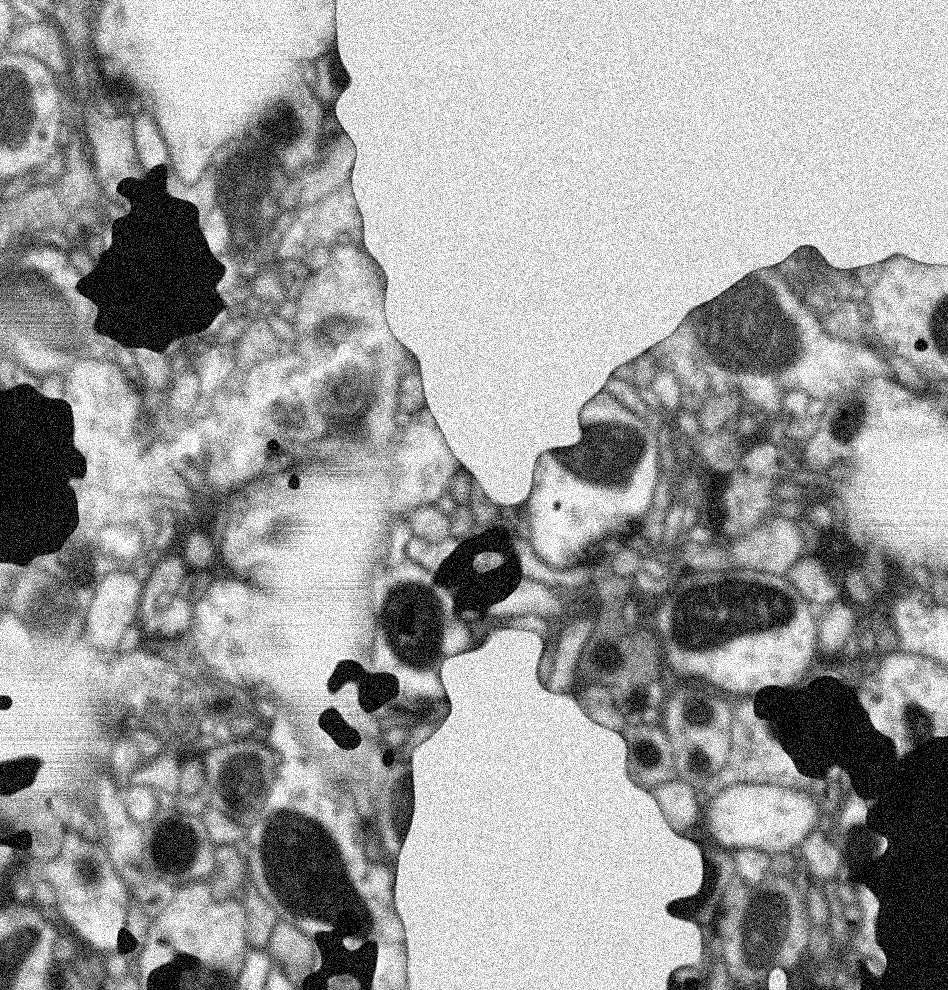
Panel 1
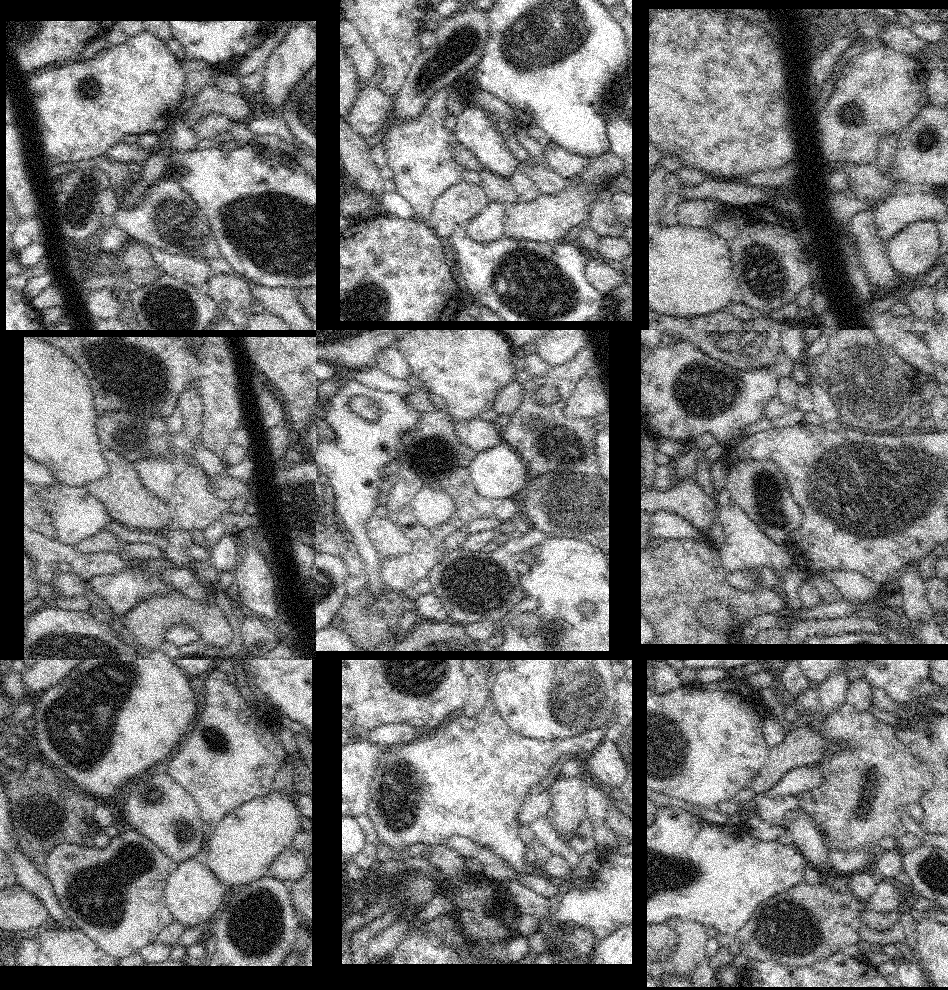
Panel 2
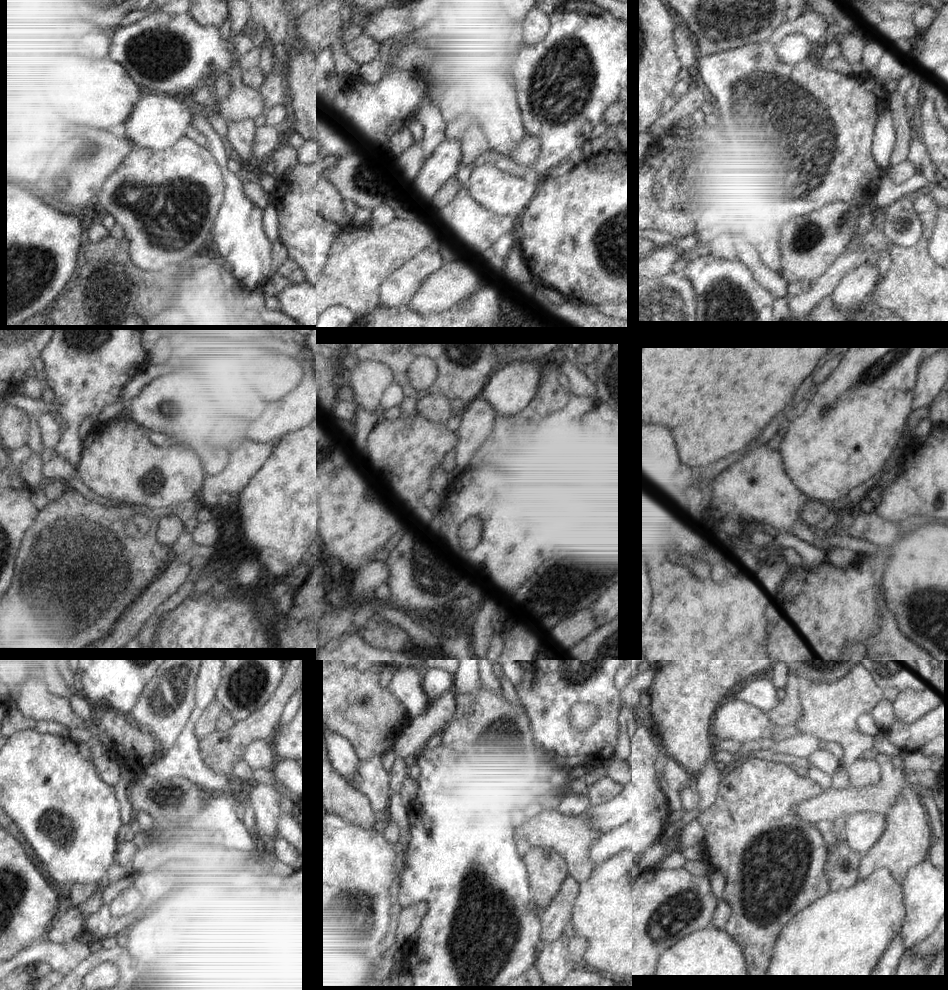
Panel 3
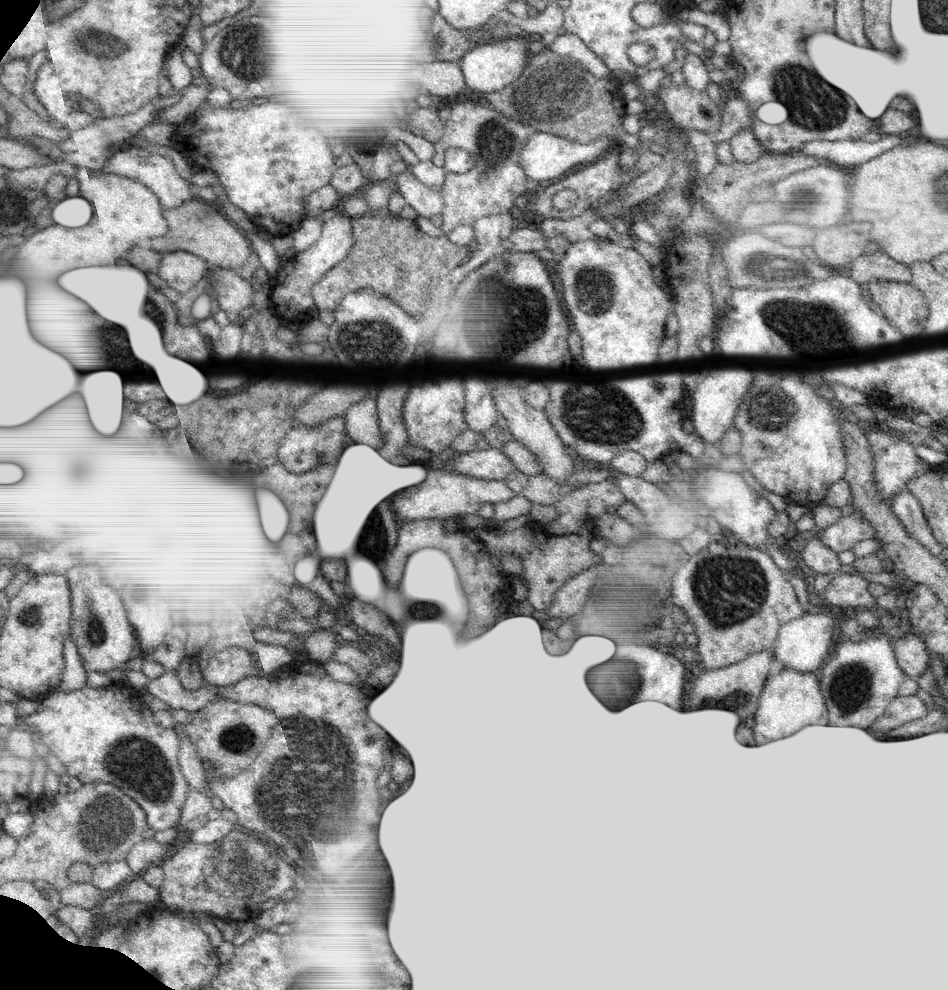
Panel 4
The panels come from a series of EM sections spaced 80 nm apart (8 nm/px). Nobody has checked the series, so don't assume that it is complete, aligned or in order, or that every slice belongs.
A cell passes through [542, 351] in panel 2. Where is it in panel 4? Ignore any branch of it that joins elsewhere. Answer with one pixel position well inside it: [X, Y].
[426, 202]

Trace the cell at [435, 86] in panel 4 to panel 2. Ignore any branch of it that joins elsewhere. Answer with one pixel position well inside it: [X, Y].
[479, 433]

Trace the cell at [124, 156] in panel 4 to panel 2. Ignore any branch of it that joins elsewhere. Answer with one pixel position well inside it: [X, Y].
[77, 513]

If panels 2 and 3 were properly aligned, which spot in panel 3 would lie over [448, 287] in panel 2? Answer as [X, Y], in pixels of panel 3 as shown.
[584, 168]

